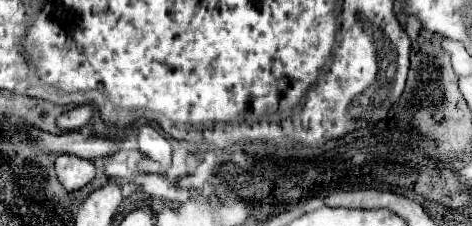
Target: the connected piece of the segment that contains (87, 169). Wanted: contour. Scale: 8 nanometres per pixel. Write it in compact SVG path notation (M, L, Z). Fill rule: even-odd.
M61 153L55 161L55 171L67 191L77 191L95 177L95 163L71 153Z

